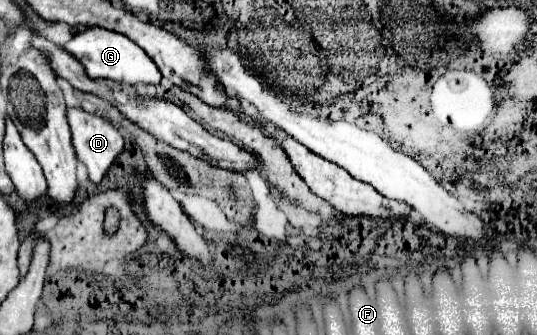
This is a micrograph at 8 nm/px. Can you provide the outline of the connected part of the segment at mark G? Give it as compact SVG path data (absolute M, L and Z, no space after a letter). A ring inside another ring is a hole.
M97 25L83 27L77 35L73 35L73 39L65 43L65 51L83 63L89 77L105 77L105 79L113 79L113 81L125 81L131 87L139 81L143 81L143 83L159 83L161 81L159 69L155 69L155 63L151 61L151 57L147 57L147 53L143 53L143 49L139 49L139 45L135 45L131 39L127 39L119 33L99 29Z

